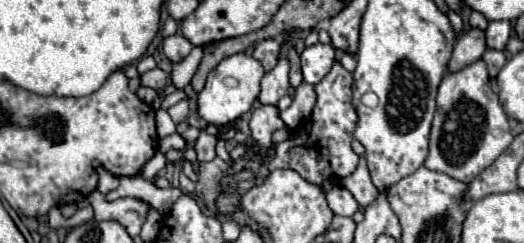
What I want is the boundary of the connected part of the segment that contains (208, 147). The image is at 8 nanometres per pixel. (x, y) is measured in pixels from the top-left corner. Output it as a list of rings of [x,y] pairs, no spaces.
[[[206,130],[200,134],[194,150],[198,152],[198,162],[208,162],[208,160],[214,160],[216,158],[216,142],[220,140],[220,134],[208,134]]]

